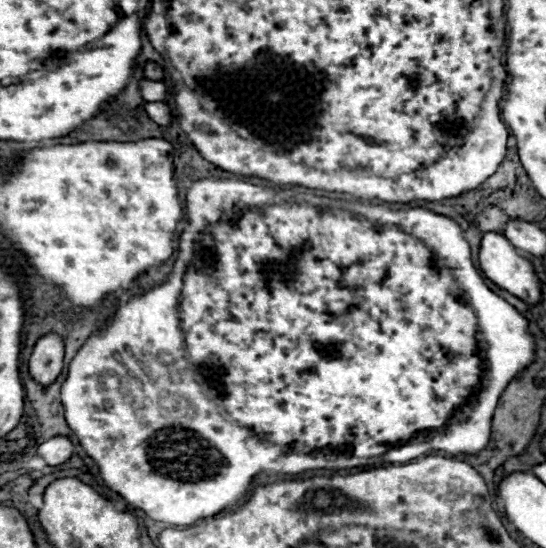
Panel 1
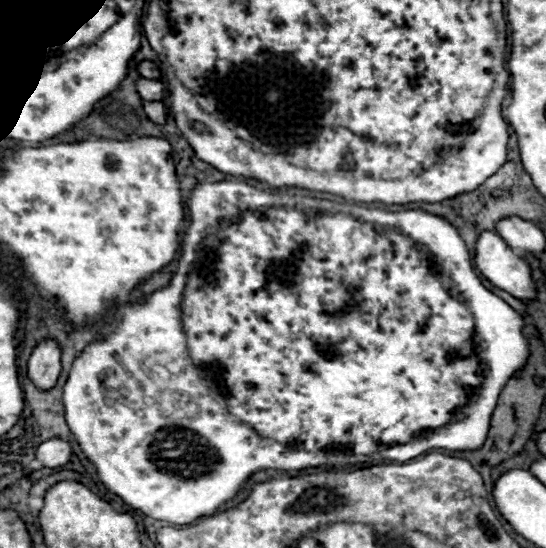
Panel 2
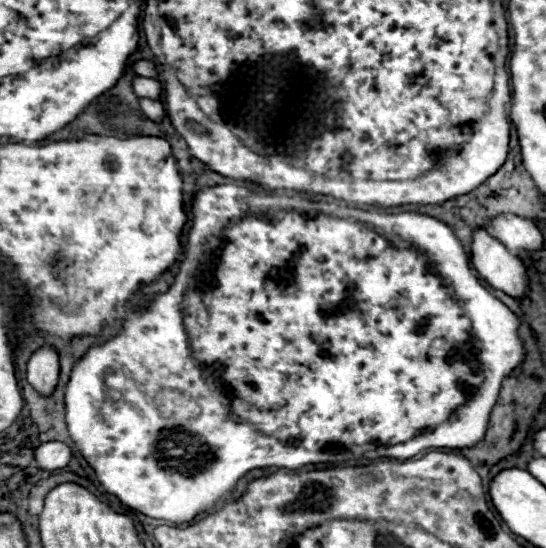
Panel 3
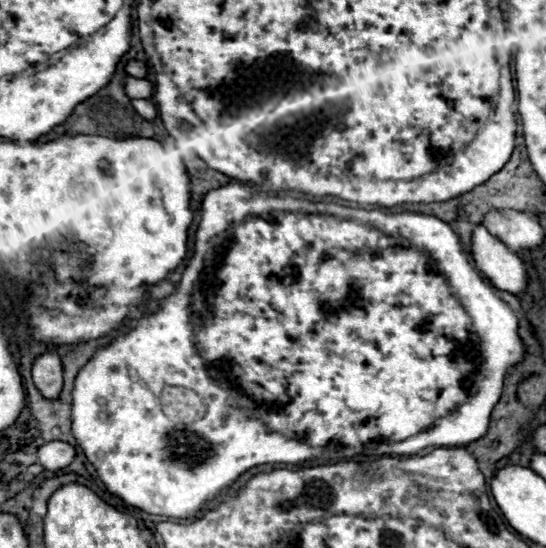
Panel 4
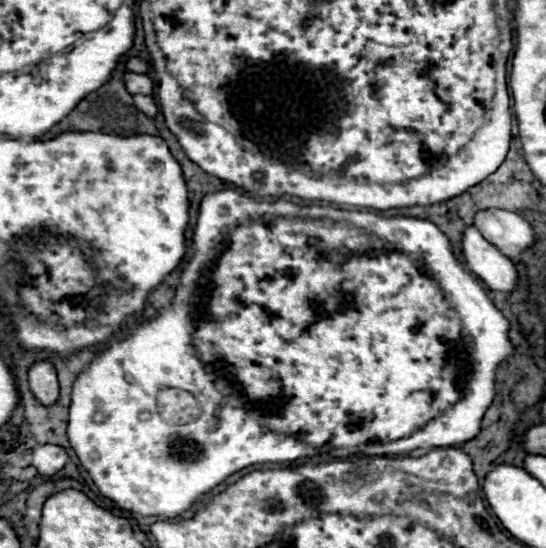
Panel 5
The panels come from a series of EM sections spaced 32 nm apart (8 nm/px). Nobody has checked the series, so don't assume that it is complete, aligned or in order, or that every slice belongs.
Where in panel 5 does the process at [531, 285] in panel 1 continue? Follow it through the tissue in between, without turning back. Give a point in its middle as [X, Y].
[499, 273]

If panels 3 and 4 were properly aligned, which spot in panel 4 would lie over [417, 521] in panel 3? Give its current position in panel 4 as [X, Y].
[422, 519]

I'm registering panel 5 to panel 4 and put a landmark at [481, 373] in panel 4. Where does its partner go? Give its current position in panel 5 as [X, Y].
[476, 375]

